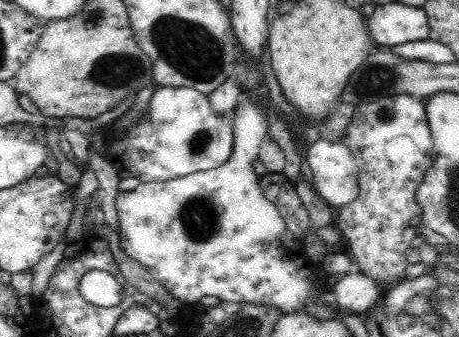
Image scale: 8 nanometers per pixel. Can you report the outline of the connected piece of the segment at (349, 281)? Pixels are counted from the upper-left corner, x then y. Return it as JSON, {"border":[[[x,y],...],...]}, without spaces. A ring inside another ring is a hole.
{"border":[[[359,271],[357,274],[344,274],[335,283],[331,294],[337,301],[339,309],[357,315],[363,315],[381,299],[381,292],[367,275]]]}

